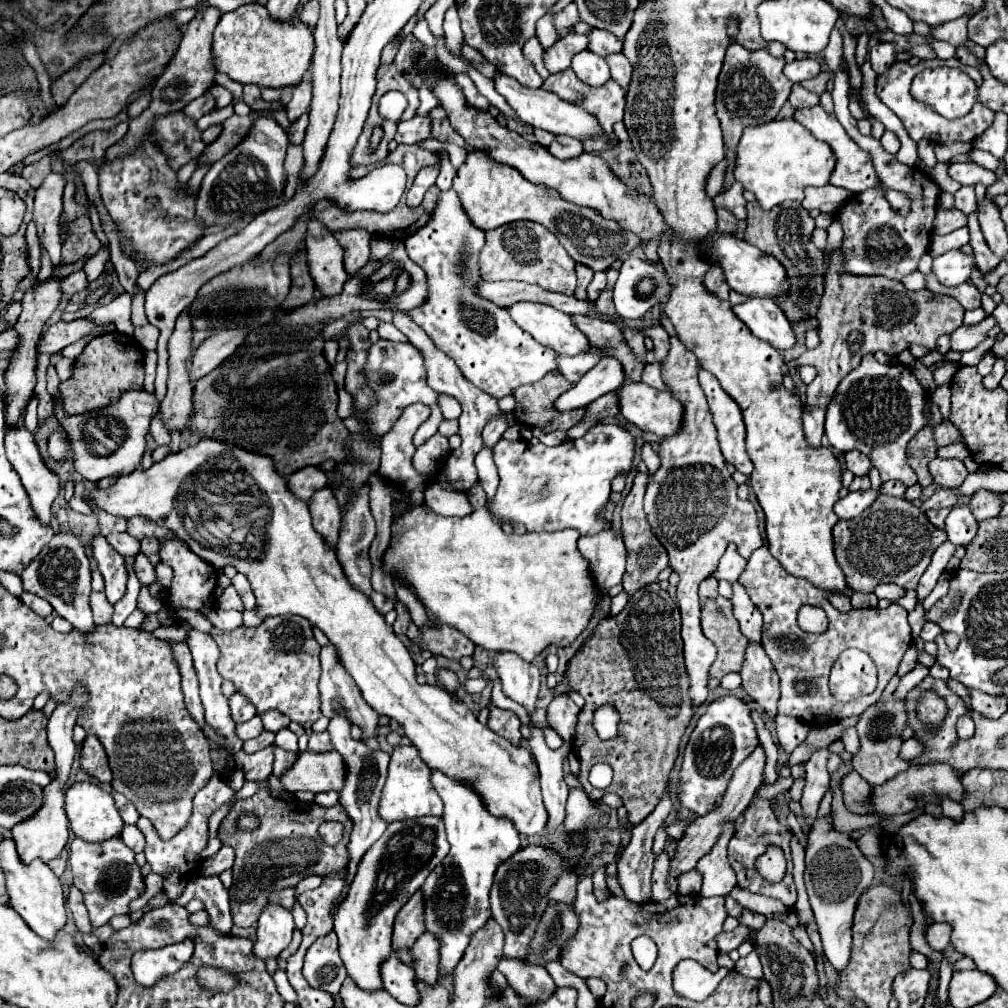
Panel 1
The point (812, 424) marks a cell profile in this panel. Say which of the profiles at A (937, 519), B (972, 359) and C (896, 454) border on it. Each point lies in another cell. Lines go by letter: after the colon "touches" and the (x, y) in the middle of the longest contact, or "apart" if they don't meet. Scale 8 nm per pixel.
A: apart
B: apart
C: touches (824, 421)

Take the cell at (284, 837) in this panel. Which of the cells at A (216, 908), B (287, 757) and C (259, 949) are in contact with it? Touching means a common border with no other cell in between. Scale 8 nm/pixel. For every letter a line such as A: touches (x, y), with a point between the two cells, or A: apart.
A: touches (230, 907)
B: apart
C: touches (261, 913)

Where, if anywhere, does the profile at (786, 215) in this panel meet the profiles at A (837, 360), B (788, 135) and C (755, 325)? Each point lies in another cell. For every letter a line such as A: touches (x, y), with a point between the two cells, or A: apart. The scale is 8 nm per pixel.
A: touches (823, 285)
B: touches (776, 204)
C: touches (783, 312)

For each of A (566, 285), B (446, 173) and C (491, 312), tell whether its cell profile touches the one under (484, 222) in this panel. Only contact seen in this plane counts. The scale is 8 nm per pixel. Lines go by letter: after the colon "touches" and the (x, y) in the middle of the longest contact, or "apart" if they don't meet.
A: touches (543, 226)
B: touches (453, 179)
C: touches (466, 212)

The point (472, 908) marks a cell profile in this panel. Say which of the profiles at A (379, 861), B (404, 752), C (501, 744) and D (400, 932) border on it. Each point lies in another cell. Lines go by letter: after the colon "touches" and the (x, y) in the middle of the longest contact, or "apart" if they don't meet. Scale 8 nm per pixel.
A: touches (445, 855)
B: touches (436, 792)
C: touches (481, 798)
D: touches (424, 909)

